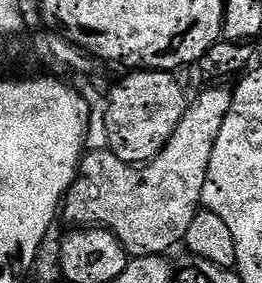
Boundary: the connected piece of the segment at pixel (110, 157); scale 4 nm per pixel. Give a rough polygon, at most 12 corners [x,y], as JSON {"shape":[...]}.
{"shape":[[232,90],[189,101],[151,162],[85,153],[62,203],[132,258],[167,255],[201,209]]}

